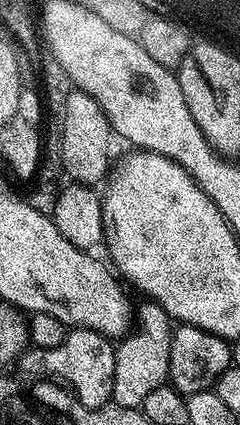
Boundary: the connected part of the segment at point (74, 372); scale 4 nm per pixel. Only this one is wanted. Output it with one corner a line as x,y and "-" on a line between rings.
73,328
71,331
65,332
64,341
58,343
58,347
29,348
19,358
18,365
28,372
25,374
36,374
44,379
55,379
57,382
63,383
86,407
101,409
103,405
112,401
115,354
116,345
98,331

